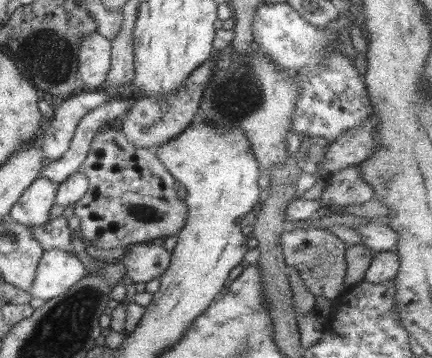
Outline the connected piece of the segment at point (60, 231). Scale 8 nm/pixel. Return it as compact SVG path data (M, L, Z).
M63 215L43 223L41 226L27 226L27 228L43 250L60 249L72 254L70 244L73 233L68 227L68 220Z

